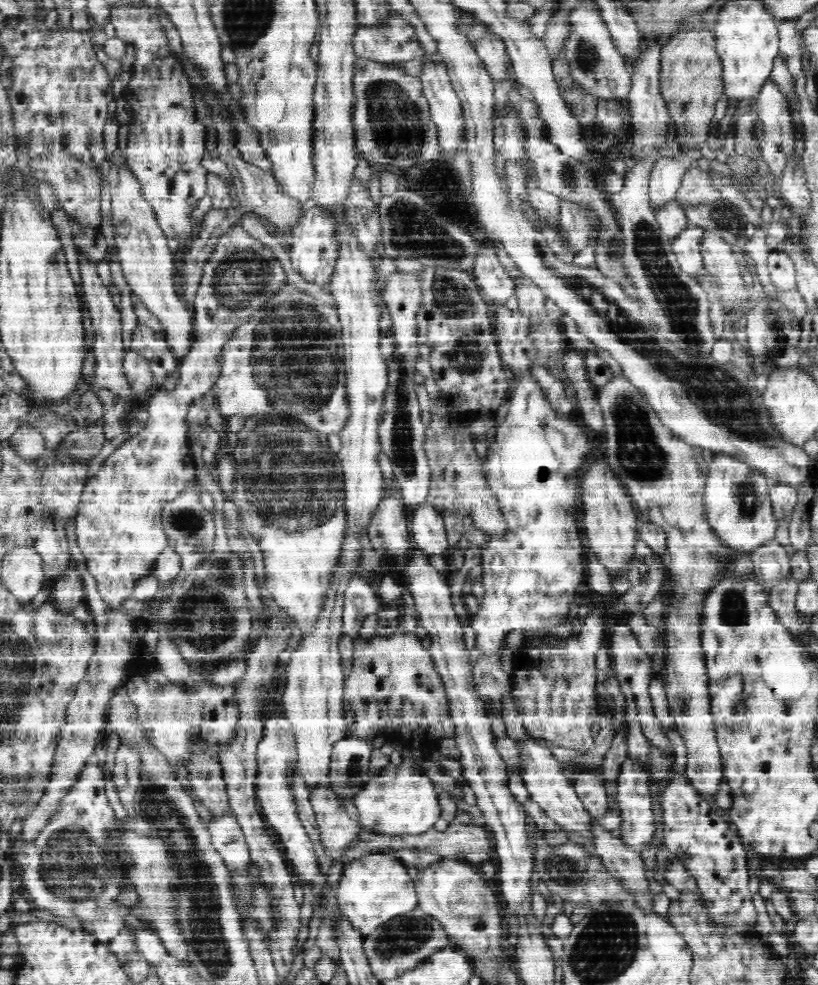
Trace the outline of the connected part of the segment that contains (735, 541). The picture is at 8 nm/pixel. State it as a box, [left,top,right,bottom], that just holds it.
[702,454,777,555]

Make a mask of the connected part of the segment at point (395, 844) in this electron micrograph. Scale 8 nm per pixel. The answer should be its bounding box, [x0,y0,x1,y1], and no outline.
[350,822,495,858]

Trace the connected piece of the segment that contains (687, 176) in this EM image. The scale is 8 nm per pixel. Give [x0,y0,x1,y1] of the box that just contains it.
[674,167,720,208]

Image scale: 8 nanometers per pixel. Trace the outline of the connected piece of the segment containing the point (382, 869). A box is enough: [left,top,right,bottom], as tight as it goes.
[337,854,418,938]

